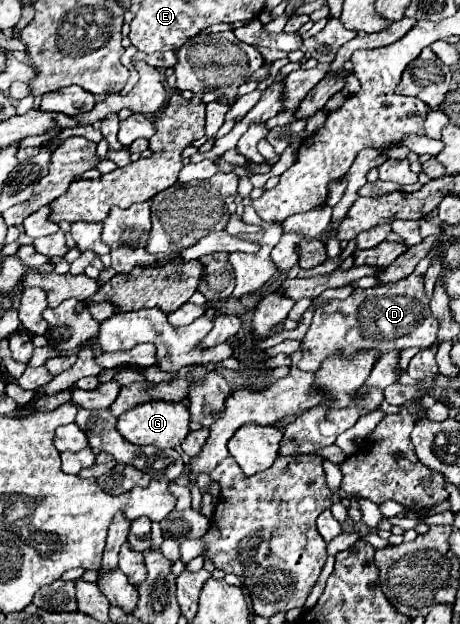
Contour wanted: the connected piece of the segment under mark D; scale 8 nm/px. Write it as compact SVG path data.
M408 275L396 283L386 283L376 289L356 289L344 301L328 301L324 307L318 307L306 337L302 339L302 359L298 367L302 371L316 371L324 357L334 351L344 351L352 355L362 349L376 349L380 355L392 349L408 347L430 347L436 341L438 321L430 313L430 299L424 295L424 277Z

